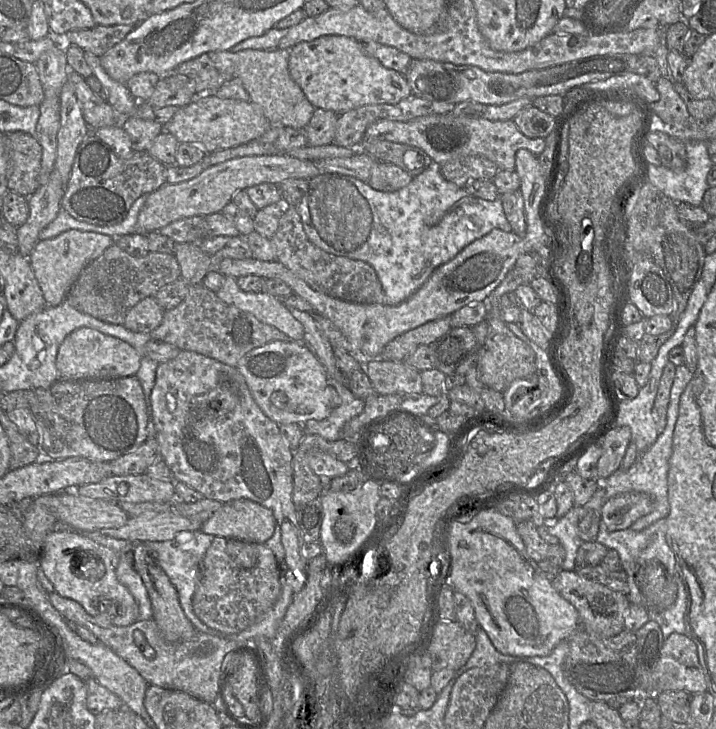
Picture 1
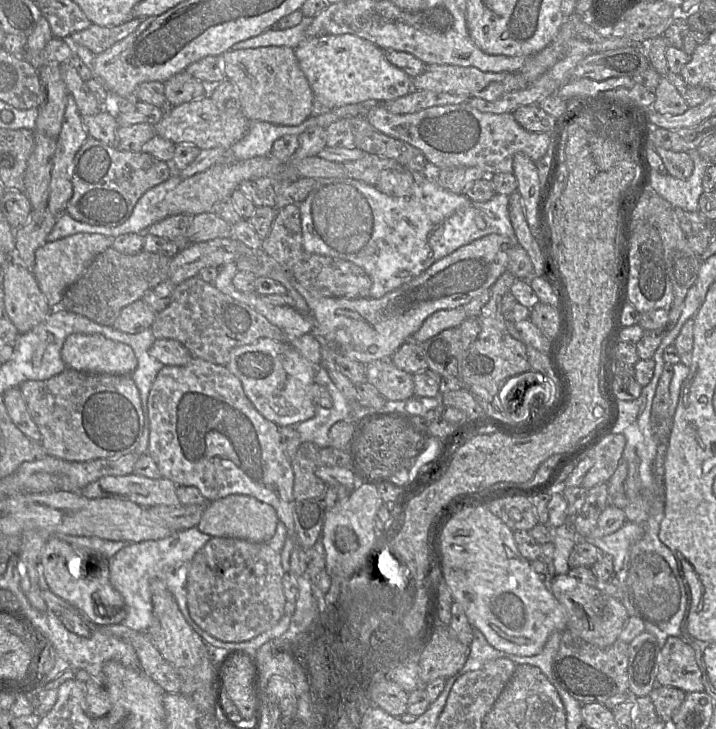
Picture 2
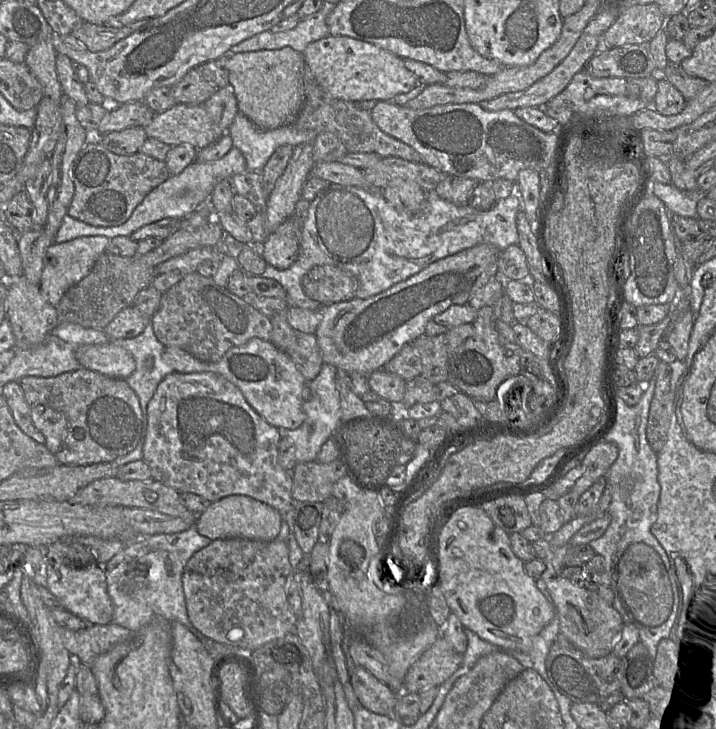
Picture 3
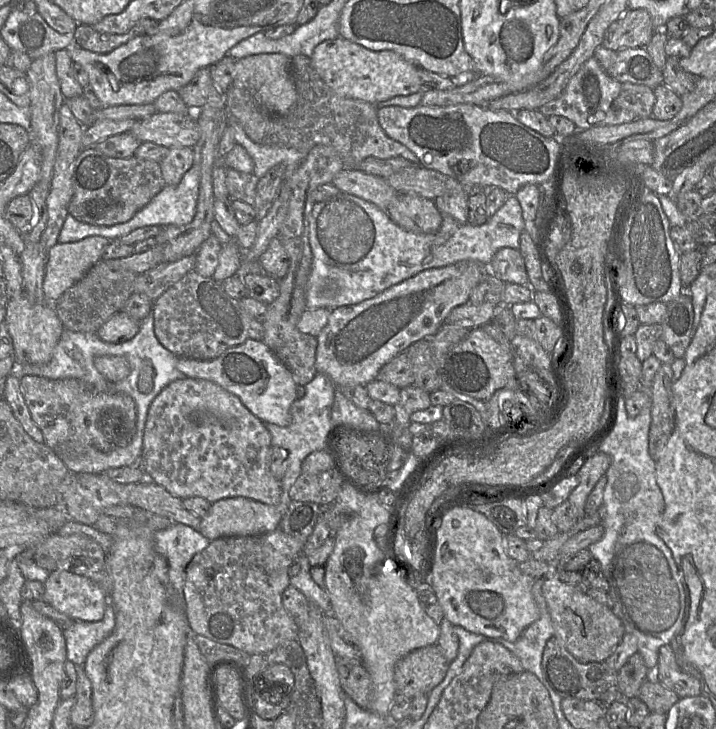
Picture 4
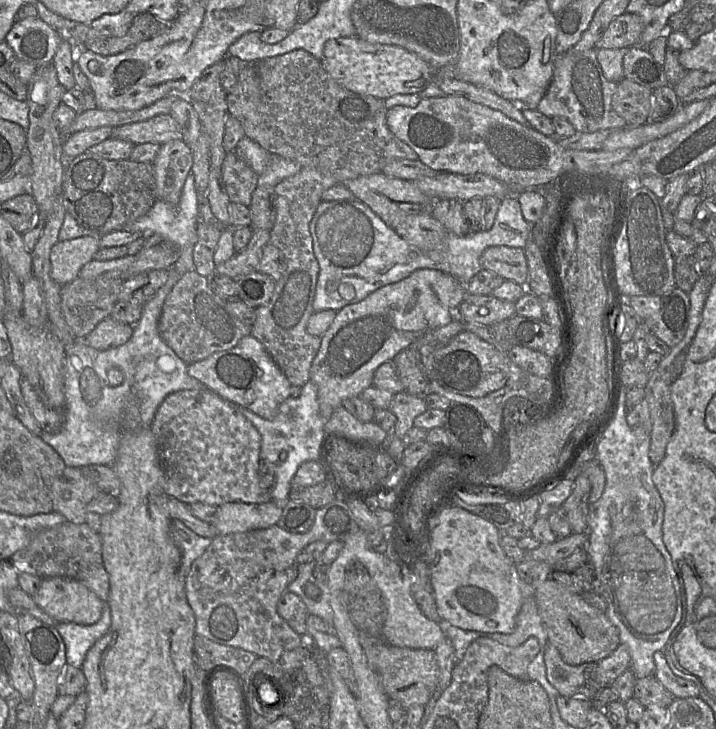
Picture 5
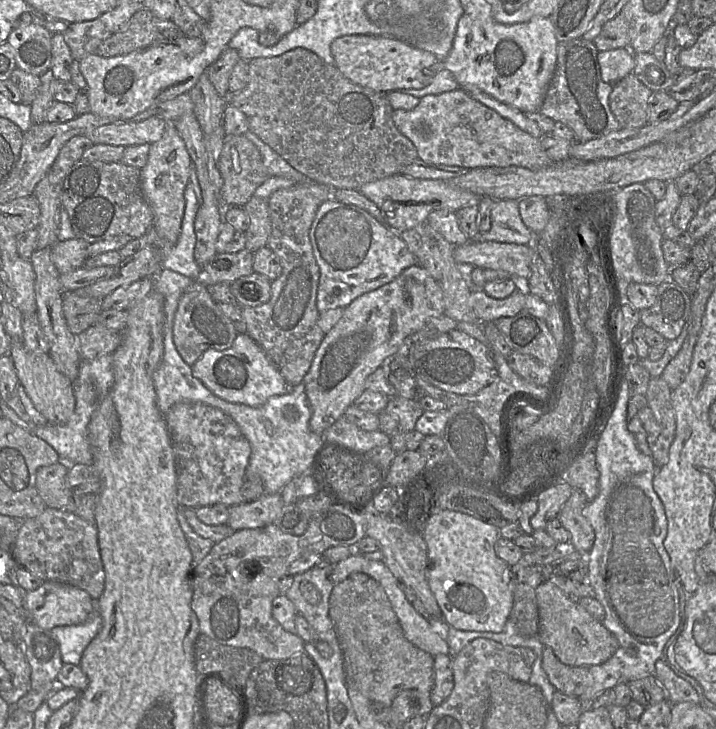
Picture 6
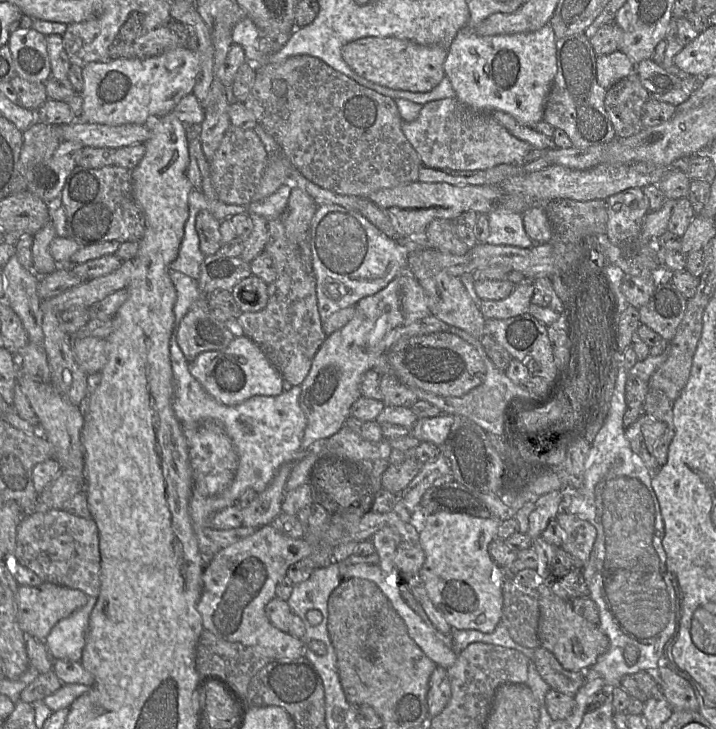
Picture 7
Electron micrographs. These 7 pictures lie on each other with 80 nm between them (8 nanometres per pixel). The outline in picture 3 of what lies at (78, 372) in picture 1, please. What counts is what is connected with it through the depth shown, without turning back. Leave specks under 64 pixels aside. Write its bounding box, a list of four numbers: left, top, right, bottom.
[75,343,136,379]

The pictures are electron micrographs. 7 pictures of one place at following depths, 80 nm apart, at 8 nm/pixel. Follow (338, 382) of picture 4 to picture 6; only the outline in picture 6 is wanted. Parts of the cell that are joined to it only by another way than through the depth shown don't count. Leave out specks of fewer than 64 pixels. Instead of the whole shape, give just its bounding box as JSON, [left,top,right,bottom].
[303,264,442,435]

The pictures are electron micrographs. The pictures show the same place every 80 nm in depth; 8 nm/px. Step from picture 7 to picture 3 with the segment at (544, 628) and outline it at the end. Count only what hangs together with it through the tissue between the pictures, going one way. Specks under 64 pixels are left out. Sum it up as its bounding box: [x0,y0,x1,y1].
[547,576,625,658]

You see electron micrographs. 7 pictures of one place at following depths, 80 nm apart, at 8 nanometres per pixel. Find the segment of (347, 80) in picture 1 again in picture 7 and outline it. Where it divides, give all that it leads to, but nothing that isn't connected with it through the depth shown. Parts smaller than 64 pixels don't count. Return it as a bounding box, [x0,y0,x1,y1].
[343,37,448,92]

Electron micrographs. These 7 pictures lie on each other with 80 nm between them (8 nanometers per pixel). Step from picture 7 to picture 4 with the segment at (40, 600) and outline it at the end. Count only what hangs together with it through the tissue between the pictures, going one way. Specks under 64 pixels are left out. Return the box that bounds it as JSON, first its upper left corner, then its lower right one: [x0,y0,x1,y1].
[44,571,108,622]

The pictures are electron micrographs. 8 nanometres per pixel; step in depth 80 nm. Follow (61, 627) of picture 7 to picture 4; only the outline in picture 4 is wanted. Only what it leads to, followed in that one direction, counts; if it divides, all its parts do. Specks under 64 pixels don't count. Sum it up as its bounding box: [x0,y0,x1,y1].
[63,603,115,666]

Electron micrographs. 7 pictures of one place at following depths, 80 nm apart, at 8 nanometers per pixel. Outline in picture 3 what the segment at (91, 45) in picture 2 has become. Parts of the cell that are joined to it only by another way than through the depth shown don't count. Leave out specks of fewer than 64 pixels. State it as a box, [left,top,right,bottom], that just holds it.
[70,19,149,52]

